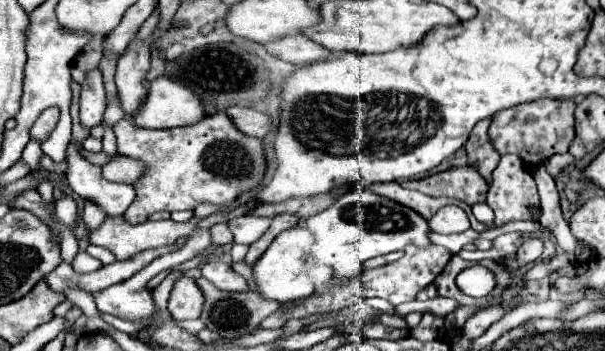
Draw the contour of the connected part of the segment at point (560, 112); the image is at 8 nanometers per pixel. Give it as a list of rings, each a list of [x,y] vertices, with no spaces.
[[[537,100],[537,102],[517,104],[509,110],[501,110],[493,116],[493,124],[489,128],[491,142],[499,150],[499,154],[513,152],[531,170],[533,166],[541,164],[549,156],[567,152],[575,136],[573,110],[575,110],[573,100]]]

